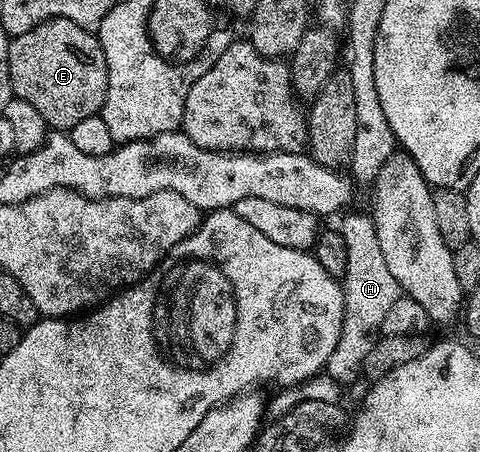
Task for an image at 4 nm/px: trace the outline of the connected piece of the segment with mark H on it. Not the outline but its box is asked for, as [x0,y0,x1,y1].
[325,215,401,386]

